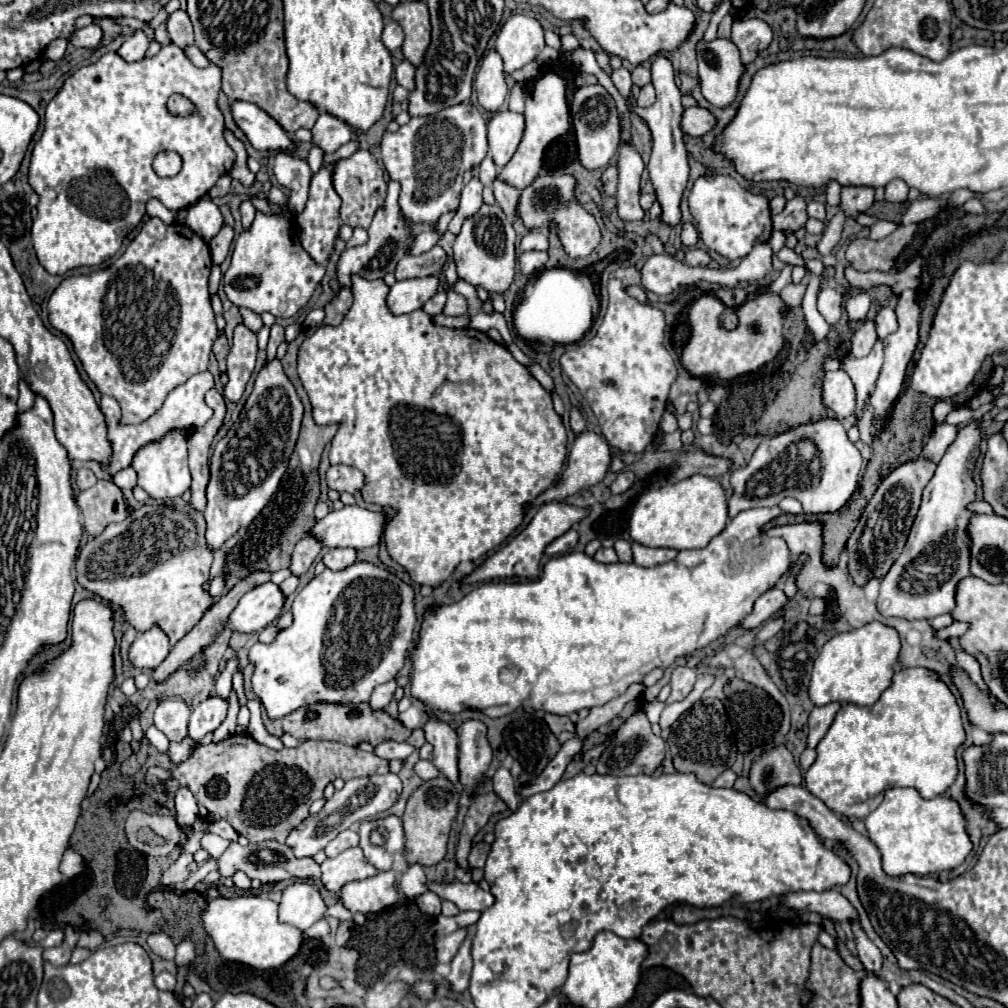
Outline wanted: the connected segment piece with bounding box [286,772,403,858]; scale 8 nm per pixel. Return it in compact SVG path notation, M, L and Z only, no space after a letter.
M388 772L384 776L366 776L366 778L352 778L344 784L342 790L334 792L332 800L324 804L324 808L302 820L286 838L286 844L294 850L296 858L312 858L316 852L324 850L330 840L334 840L340 832L348 830L354 822L364 820L368 816L376 816L380 812L386 812L400 796L402 782L397 774Z

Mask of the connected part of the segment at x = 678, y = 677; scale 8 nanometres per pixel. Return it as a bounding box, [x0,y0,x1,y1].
[668,666,696,704]

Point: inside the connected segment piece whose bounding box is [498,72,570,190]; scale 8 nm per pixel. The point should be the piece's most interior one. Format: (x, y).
(546, 111)

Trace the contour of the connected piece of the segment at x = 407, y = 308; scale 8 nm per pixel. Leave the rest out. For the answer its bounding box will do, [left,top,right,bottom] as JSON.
[386,276,438,316]

